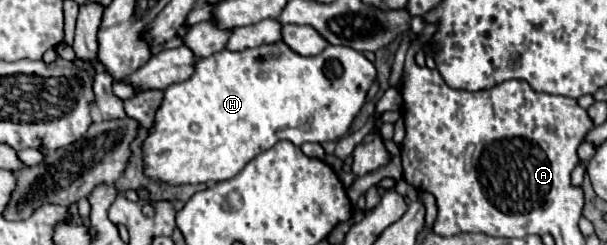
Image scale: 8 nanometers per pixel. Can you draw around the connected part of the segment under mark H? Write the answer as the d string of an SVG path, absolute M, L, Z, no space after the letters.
M283 42L265 44L265 46L257 46L257 48L247 48L247 50L241 50L241 52L231 52L231 50L215 52L215 56L209 56L209 58L203 58L203 60L195 62L195 72L193 72L193 76L187 82L173 84L171 88L165 88L163 102L161 102L161 106L155 112L155 124L153 124L153 128L149 128L149 134L147 134L145 142L143 142L143 172L151 180L165 182L169 186L209 184L211 180L213 182L223 182L223 180L229 180L235 174L239 174L249 160L253 160L257 154L269 150L271 146L275 146L281 140L289 140L295 146L301 146L305 142L319 142L321 144L321 142L329 142L329 140L339 140L341 136L347 134L347 130L351 128L355 116L359 114L361 106L365 104L367 92L369 92L371 84L375 82L375 76L377 76L375 66L361 52L357 52L353 48L347 48L347 46L331 46L329 44L321 54L307 56L307 58L299 56L297 52L293 52Z

